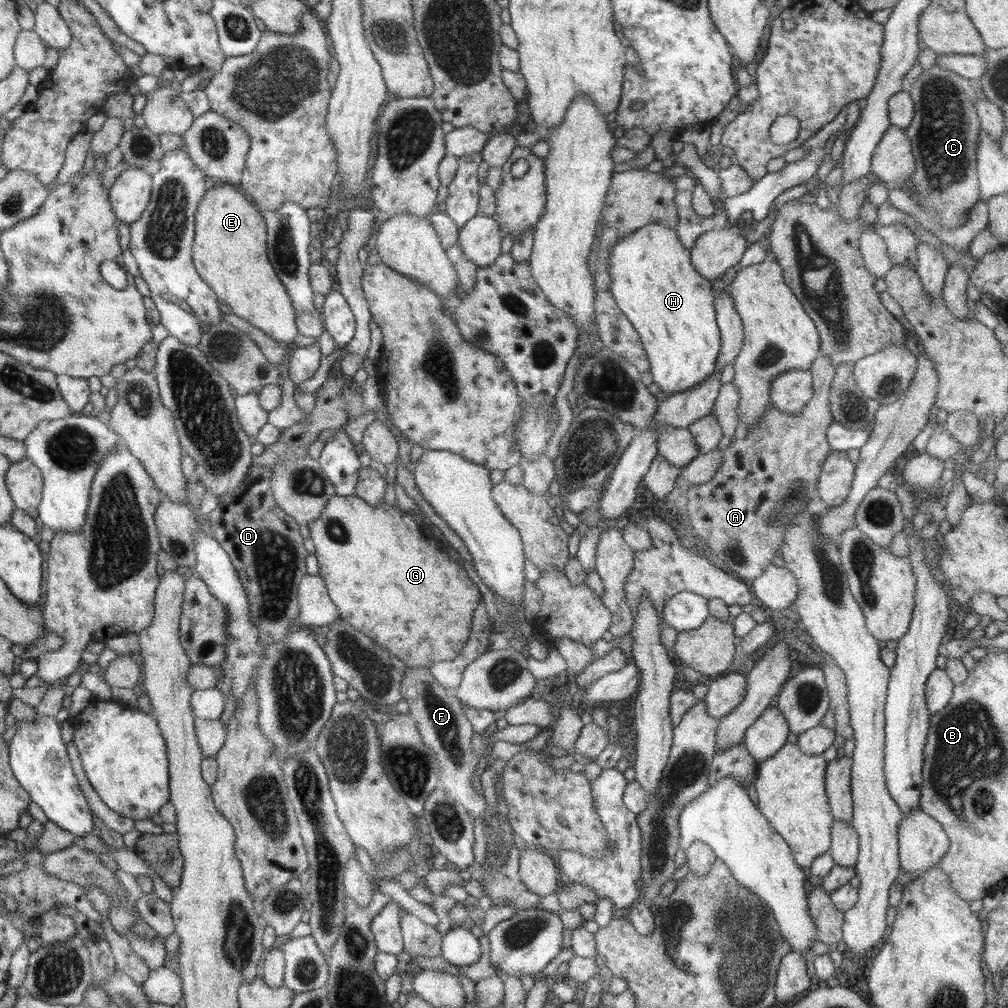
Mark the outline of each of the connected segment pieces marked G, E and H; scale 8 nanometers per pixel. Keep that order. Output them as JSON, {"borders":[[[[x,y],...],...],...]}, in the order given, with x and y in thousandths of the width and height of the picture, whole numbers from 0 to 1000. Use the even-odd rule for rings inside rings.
{"borders":[[[[331,491],[317,514],[306,522],[317,562],[316,571],[334,601],[337,615],[349,619],[403,661],[428,663],[431,658],[446,656],[456,649],[465,634],[469,609],[478,591],[463,566],[438,548],[433,536],[423,534],[413,514],[383,499],[369,503],[352,491]]],[[[230,183],[214,184],[204,189],[193,212],[191,240],[191,263],[196,272],[208,283],[219,302],[224,302],[230,311],[254,325],[261,327],[272,337],[286,343],[297,331],[293,308],[286,289],[282,286],[265,255],[264,224],[259,208]]],[[[647,221],[637,224],[621,236],[608,242],[603,255],[604,287],[613,306],[629,322],[641,348],[645,369],[655,387],[671,391],[693,382],[710,367],[710,356],[715,346],[714,326],[711,322],[709,294],[706,280],[698,276],[688,265],[684,248],[677,244],[670,228]]]]}

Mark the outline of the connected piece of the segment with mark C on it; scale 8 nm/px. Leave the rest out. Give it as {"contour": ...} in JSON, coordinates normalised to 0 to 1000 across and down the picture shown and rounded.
{"contour":[[[930,63],[922,70],[916,70],[905,84],[901,84],[901,91],[907,101],[908,110],[904,124],[898,128],[898,132],[903,138],[909,164],[907,173],[903,177],[907,184],[902,187],[901,192],[905,198],[907,193],[912,196],[912,203],[927,220],[933,222],[933,226],[951,226],[960,218],[960,212],[966,202],[970,199],[976,199],[973,196],[969,174],[967,149],[973,130],[973,121],[967,105],[968,101],[980,100],[980,98],[978,98],[978,94],[972,88],[969,80],[946,73],[943,69],[932,65]]]}

